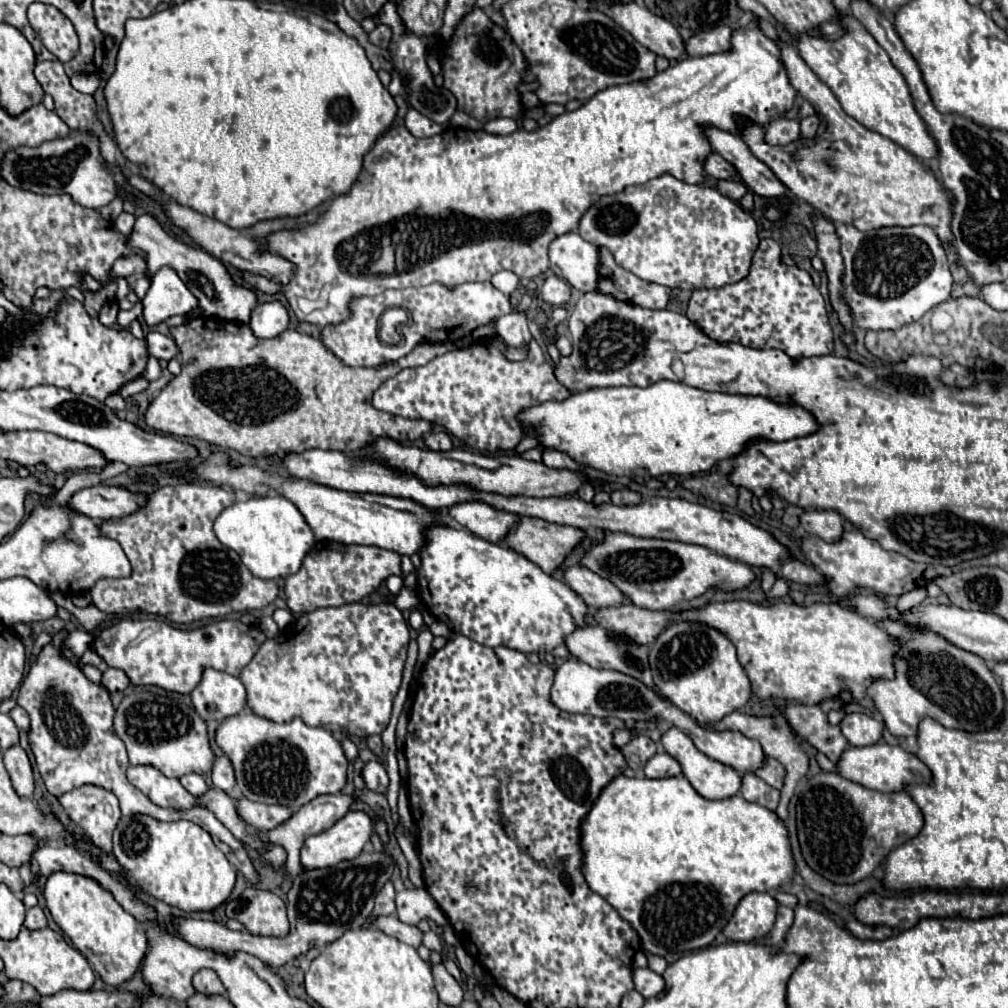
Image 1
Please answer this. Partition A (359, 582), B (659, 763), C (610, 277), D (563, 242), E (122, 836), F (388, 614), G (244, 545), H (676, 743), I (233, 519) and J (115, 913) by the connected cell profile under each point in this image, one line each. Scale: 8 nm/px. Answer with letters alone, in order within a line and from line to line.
A
B
C
D
E
F
G I
H
J

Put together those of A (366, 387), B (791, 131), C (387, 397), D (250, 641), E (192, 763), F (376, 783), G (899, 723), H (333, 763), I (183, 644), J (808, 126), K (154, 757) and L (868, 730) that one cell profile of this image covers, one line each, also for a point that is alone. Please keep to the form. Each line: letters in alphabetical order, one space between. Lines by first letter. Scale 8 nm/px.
A
B
C
D I
E K
F
G
H
J
L

